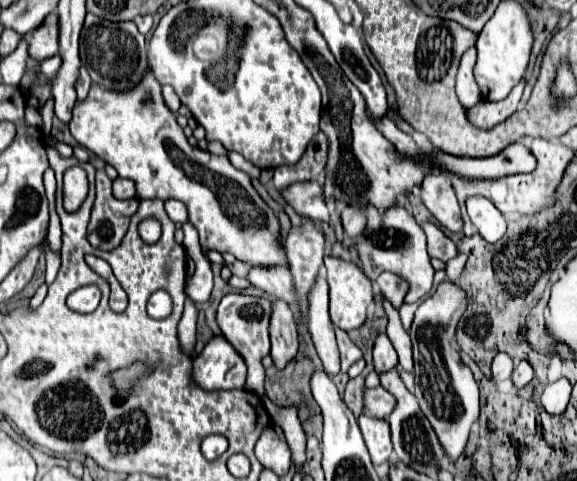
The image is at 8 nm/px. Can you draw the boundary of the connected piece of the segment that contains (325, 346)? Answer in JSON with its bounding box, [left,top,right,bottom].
[310,276,340,374]

